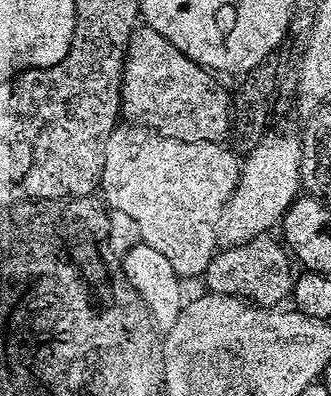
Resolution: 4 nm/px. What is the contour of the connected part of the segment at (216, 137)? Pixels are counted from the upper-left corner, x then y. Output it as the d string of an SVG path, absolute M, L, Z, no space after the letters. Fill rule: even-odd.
M149 27L136 28L131 36L131 50L127 52L127 69L123 71L123 95L128 106L136 105L143 112L142 120L165 137L185 143L218 145L233 133L233 93L222 85L220 78L210 69L202 69L193 59L186 57L169 39L157 35Z

